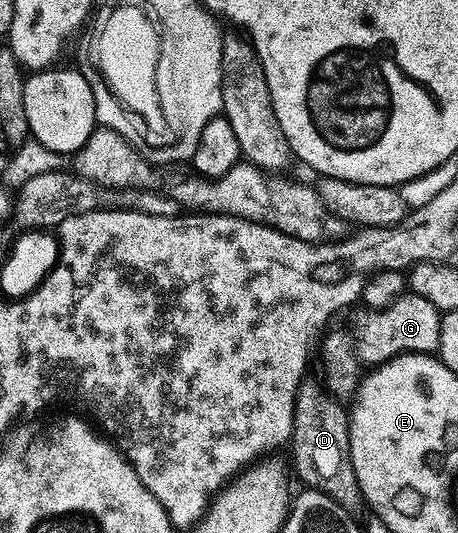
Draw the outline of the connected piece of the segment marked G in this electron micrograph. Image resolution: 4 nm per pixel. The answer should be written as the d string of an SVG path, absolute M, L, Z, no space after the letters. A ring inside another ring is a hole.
M406 291L394 299L390 305L382 309L361 307L356 310L353 317L353 341L351 348L357 355L357 360L362 366L376 367L398 357L401 353L427 353L430 355L438 352L437 344L441 338L441 312L435 305L423 299L421 295Z

